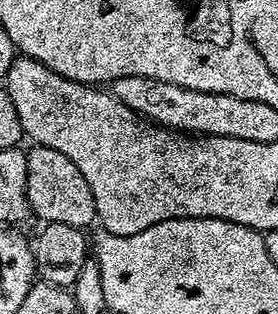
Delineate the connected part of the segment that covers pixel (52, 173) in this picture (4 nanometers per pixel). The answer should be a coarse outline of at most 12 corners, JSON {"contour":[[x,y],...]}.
{"contour":[[26,150],[27,202],[43,223],[96,220],[85,175],[61,151]]}

